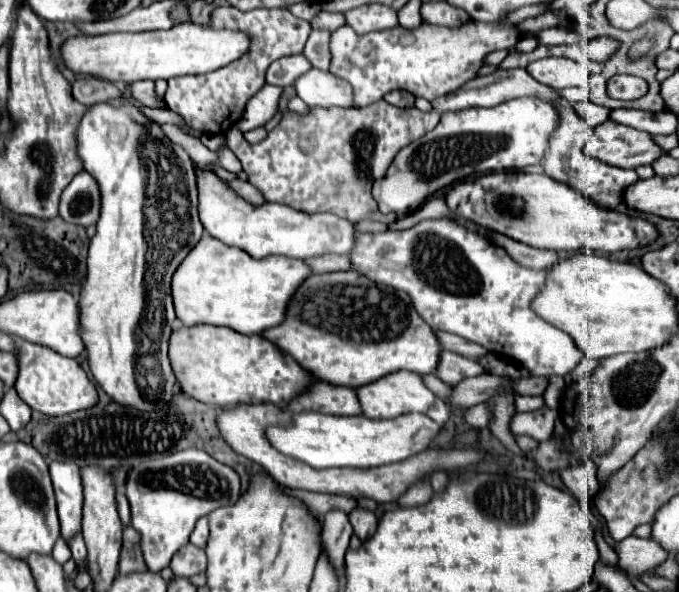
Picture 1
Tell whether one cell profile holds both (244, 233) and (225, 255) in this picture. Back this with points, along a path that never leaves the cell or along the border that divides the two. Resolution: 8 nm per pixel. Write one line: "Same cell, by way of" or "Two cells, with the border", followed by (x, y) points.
Two cells, with the border (205, 232), (229, 246), (241, 248), (241, 250), (244, 250), (257, 260), (279, 255), (305, 261)

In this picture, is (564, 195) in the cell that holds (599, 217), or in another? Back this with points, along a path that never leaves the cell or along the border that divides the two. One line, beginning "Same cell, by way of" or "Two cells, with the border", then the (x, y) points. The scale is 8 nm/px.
Same cell, by way of (564, 197)

